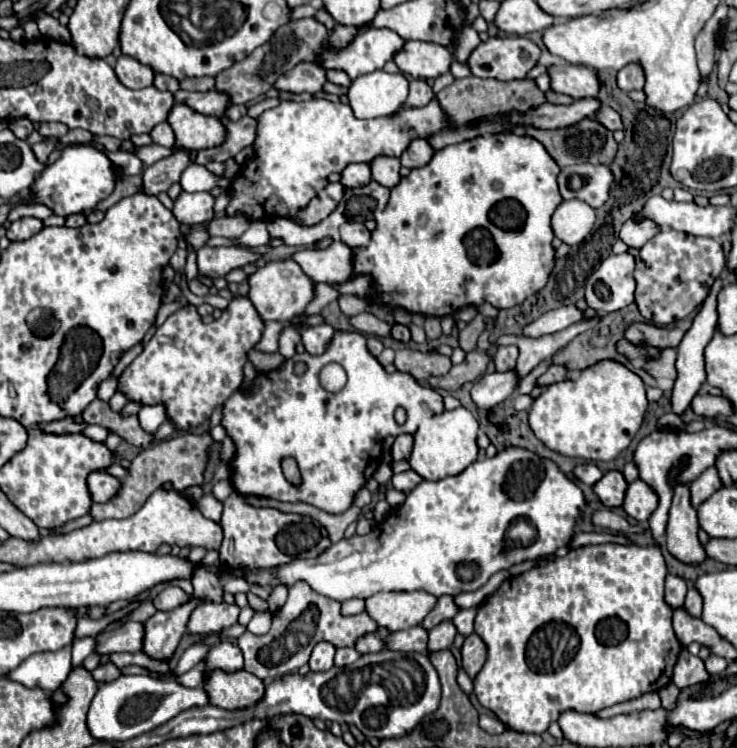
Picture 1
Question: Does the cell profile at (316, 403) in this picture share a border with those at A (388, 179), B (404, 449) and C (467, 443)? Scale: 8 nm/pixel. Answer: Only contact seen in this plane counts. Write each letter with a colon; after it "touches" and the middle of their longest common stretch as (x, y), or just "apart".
A: apart
B: touches (404, 433)
C: touches (426, 420)

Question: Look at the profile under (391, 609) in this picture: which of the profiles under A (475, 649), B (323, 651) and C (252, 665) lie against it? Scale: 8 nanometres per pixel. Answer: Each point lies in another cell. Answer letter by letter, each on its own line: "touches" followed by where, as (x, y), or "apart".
A: apart
B: apart
C: touches (372, 618)

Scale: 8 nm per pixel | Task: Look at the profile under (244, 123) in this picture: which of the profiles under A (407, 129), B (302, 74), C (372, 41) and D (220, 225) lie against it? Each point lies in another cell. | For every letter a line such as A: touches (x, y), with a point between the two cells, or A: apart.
A: touches (255, 132)
B: apart
C: apart
D: apart

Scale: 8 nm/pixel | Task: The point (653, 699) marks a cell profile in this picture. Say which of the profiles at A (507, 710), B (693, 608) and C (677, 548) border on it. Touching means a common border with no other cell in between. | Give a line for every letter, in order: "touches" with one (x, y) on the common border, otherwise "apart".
A: touches (621, 702)
B: apart
C: apart

